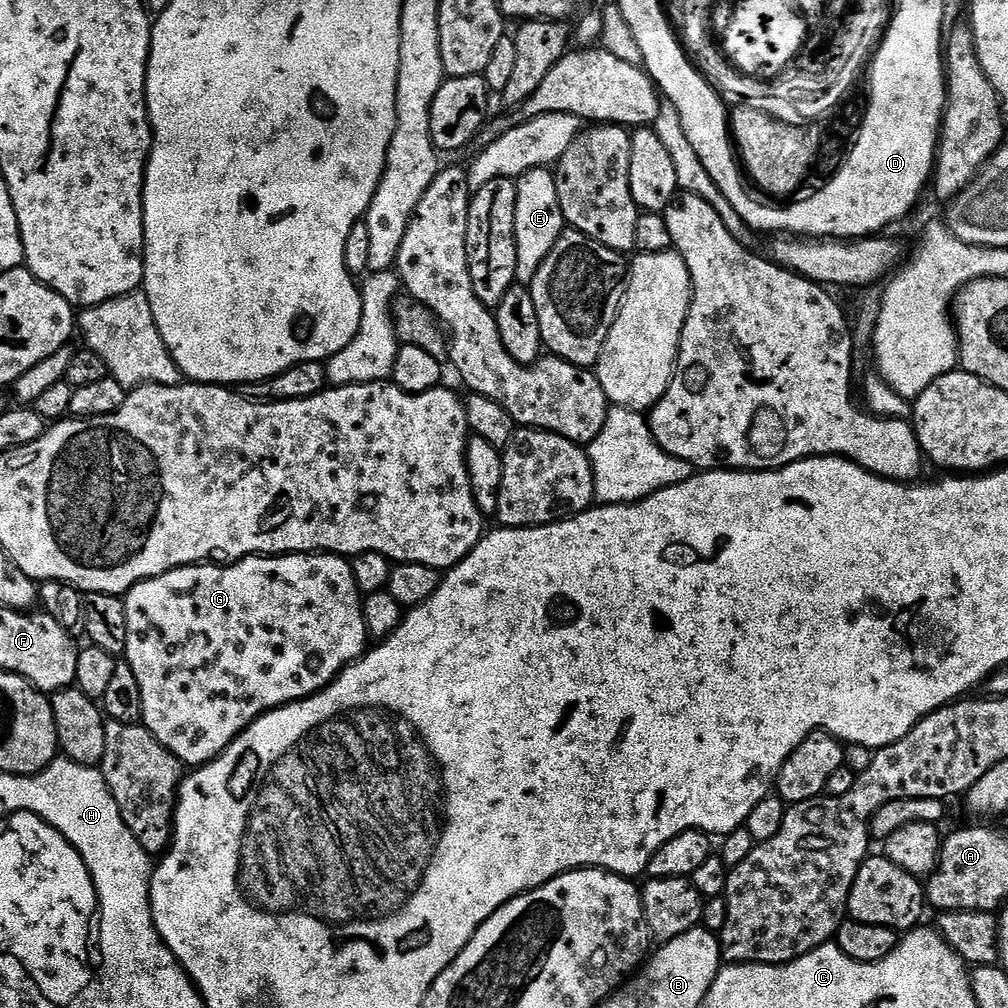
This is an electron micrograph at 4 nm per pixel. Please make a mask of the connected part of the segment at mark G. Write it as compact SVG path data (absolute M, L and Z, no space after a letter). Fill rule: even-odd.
M285 554L283 556L246 556L242 560L225 563L225 568L215 568L215 563L201 562L199 564L189 564L186 568L175 568L161 576L155 576L149 580L142 580L133 586L123 597L126 606L126 650L124 656L126 662L130 666L130 670L134 670L134 675L138 677L138 687L142 689L142 710L144 711L144 719L142 721L144 727L150 730L150 734L154 734L154 738L158 738L158 742L162 742L162 746L166 746L166 750L170 750L180 763L185 766L199 766L201 764L209 764L215 756L221 756L230 746L230 742L234 742L234 738L240 735L249 724L254 723L259 716L266 712L271 712L273 708L281 708L284 704L292 704L296 700L305 700L308 696L313 696L316 692L320 692L326 685L332 683L348 665L360 659L364 655L370 644L370 637L366 630L366 622L364 621L364 602L360 587L354 582L354 574L352 573L352 565L343 556L333 556L331 554Z

